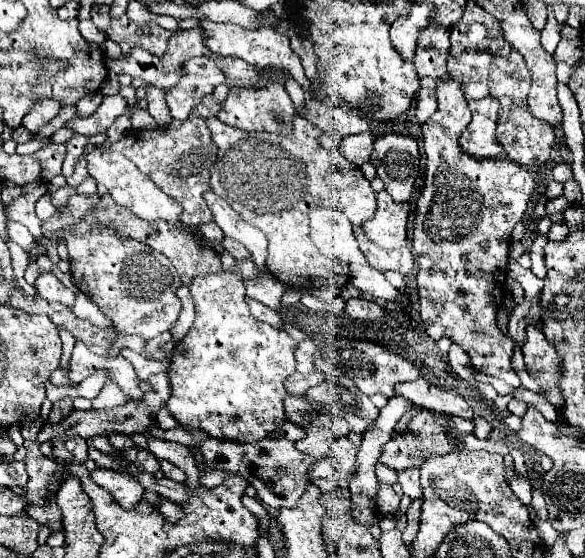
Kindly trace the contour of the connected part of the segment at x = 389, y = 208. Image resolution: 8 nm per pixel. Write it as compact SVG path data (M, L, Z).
M378 192L378 210L372 220L362 228L364 234L382 248L402 248L408 244L406 224L408 224L408 204L394 204L388 192Z

